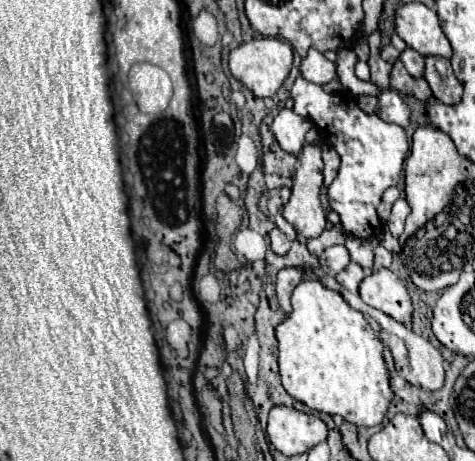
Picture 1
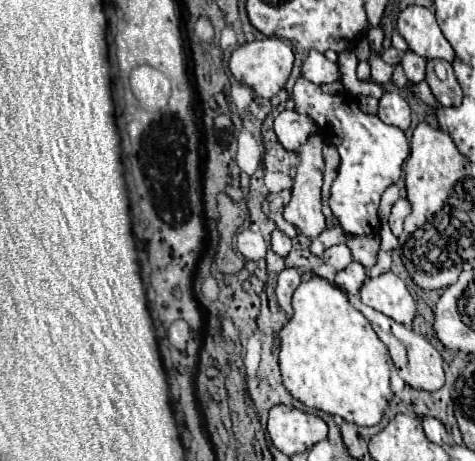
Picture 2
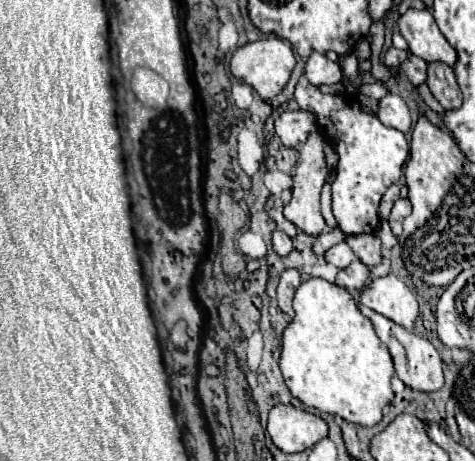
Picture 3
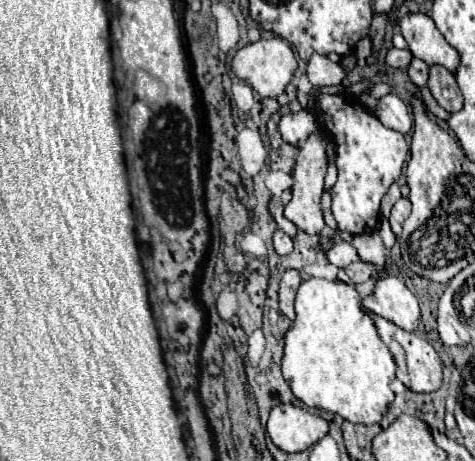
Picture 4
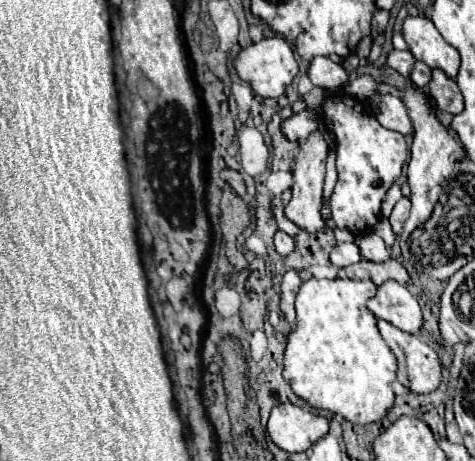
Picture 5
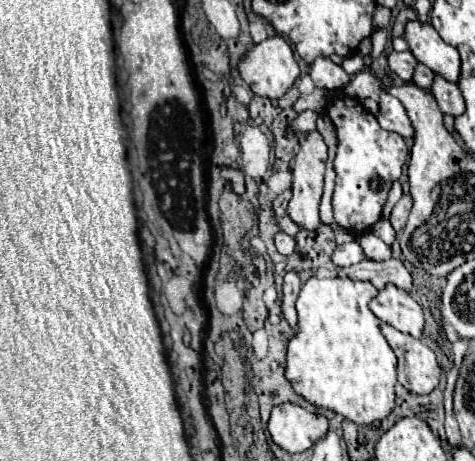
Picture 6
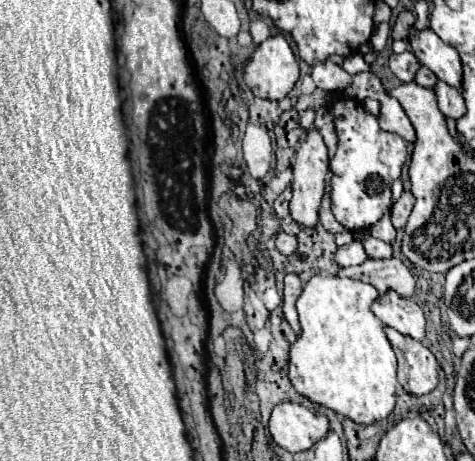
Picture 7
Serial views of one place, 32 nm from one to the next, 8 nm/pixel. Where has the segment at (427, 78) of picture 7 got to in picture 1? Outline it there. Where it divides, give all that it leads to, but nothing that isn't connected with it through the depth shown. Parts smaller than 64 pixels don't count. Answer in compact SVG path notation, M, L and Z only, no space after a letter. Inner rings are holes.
M406 48L400 54L400 60L402 60L404 68L408 70L408 74L412 78L422 78L424 76L424 58L418 52L412 52L412 48Z

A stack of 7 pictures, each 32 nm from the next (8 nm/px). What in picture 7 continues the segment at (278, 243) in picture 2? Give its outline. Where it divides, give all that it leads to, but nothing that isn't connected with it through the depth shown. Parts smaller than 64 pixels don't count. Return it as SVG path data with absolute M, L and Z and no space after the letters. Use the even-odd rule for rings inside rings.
M280 232L280 234L276 236L276 248L278 248L280 254L290 256L290 254L296 252L298 240L296 240L296 236L290 236L290 234L286 234L286 232Z

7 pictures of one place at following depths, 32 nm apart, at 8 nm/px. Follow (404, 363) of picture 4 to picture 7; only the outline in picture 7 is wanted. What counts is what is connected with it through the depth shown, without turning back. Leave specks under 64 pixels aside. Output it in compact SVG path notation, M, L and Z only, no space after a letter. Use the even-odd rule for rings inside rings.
M386 328L386 336L398 358L398 382L410 394L430 394L438 386L438 362L418 340Z

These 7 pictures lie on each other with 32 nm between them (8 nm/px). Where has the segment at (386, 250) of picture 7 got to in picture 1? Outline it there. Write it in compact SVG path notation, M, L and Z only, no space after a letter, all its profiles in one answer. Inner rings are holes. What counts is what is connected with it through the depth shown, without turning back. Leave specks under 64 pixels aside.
M348 236L348 240L346 240L346 248L348 248L352 260L358 262L366 272L372 270L374 250L376 250L378 244L380 244L378 238L354 238L354 236Z

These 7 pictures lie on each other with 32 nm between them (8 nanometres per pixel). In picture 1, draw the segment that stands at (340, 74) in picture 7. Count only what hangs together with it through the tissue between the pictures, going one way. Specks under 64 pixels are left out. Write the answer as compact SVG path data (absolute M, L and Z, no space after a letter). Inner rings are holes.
M310 48L308 56L302 60L300 72L308 82L314 82L314 84L328 84L338 78L336 64L330 62L324 54L316 52L314 48Z

